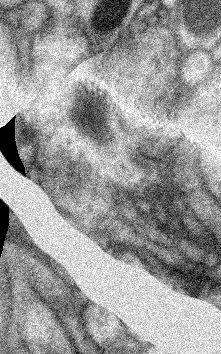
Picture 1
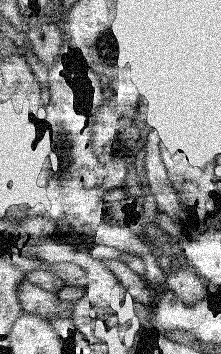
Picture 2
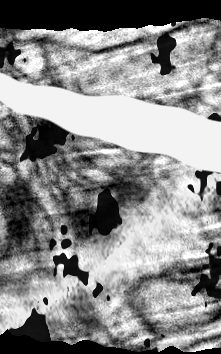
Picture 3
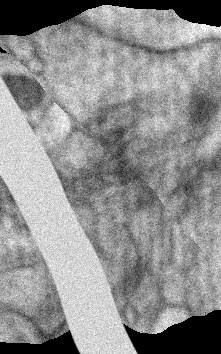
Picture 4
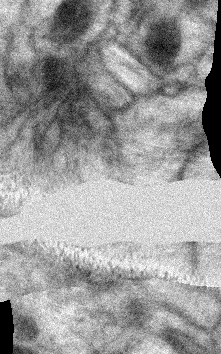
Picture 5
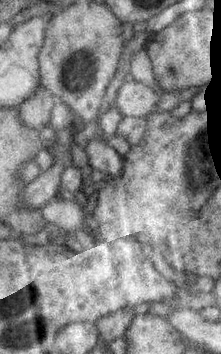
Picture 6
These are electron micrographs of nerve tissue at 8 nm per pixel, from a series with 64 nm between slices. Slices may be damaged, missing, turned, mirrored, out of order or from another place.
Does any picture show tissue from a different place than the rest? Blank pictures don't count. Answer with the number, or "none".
none

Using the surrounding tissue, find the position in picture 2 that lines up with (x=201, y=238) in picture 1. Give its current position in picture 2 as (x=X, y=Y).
(x=169, y=236)

